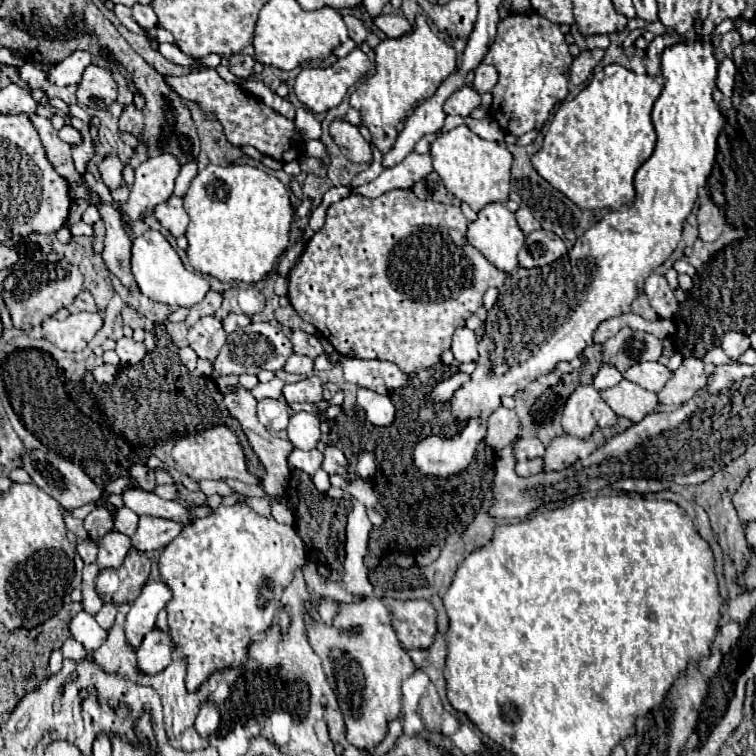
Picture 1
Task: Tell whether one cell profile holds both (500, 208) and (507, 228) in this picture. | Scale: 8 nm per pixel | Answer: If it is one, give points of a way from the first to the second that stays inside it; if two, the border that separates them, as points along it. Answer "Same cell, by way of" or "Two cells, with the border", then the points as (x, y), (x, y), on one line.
Same cell, by way of (504, 218)

